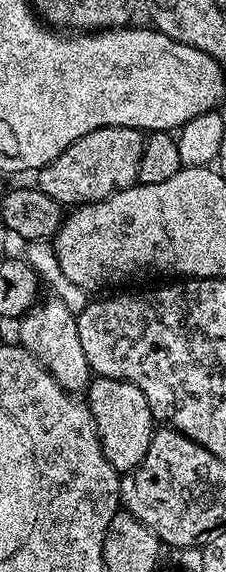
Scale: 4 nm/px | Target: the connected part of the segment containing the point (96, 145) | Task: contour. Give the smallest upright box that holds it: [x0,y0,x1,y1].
[36,127,146,207]

